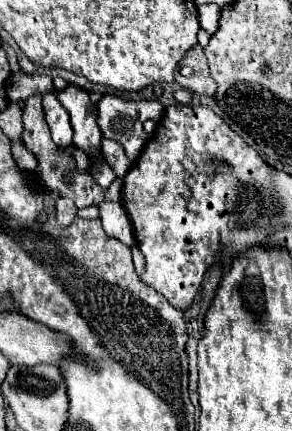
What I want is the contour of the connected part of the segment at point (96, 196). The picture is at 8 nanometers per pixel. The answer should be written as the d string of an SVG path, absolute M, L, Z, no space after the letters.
M33 95L33 97L29 97L29 99L25 101L25 105L23 105L23 125L25 125L23 143L25 143L25 147L37 157L39 165L37 165L35 173L37 173L41 185L43 185L47 191L57 193L57 195L61 195L61 197L73 199L79 209L91 207L91 205L99 205L99 203L103 203L103 201L119 201L119 199L121 199L121 179L117 179L111 189L99 189L97 181L95 181L89 173L77 173L73 159L69 159L67 153L65 153L63 149L59 149L59 147L51 141L49 127L47 127L47 123L45 123L45 113L43 113L43 107L41 107L41 95Z

